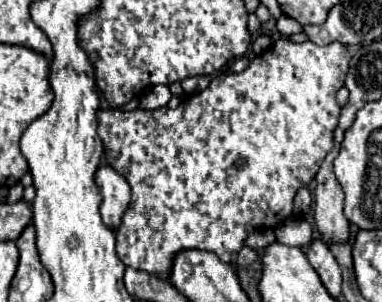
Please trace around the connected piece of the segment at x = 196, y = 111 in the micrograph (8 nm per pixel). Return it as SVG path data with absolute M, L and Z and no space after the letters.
M280 38L262 56L256 56L242 74L224 74L222 72L222 74L214 76L206 90L190 96L188 100L184 100L174 110L164 106L164 108L154 110L154 112L140 110L140 108L136 108L132 112L122 112L122 110L102 110L102 112L98 112L98 134L104 142L106 160L116 172L120 172L128 180L128 184L132 188L130 208L126 210L120 228L116 230L118 258L130 268L146 270L146 272L158 274L162 278L168 278L174 254L180 252L180 250L186 250L186 248L198 248L198 250L214 252L220 258L220 262L234 264L238 252L244 246L244 238L250 232L260 230L260 228L276 228L280 222L288 220L292 216L292 202L294 202L296 192L300 188L308 186L314 180L316 172L320 170L324 156L334 146L334 130L338 126L338 114L340 114L340 104L336 102L336 92L344 86L348 62L350 62L350 52L340 42L316 46L310 40L306 40L302 44L294 44L288 38Z

